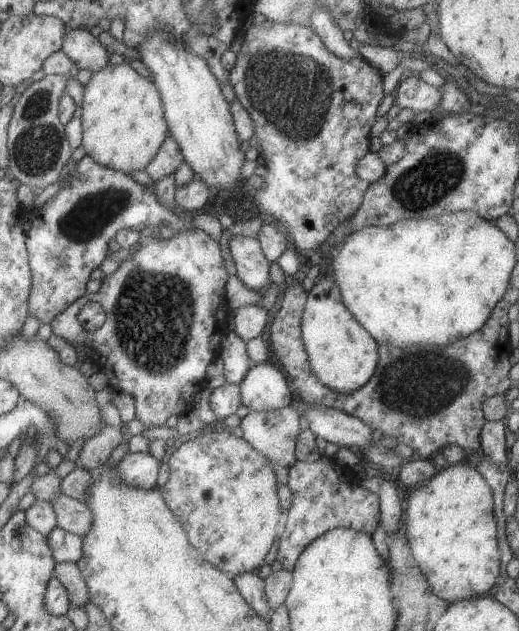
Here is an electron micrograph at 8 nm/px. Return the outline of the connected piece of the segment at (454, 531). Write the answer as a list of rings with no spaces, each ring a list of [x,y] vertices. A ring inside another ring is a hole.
[[[465,460],[439,471],[408,497],[402,525],[412,558],[419,566],[433,595],[448,604],[475,596],[486,595],[499,575],[499,549],[495,527],[493,496],[485,479]]]

